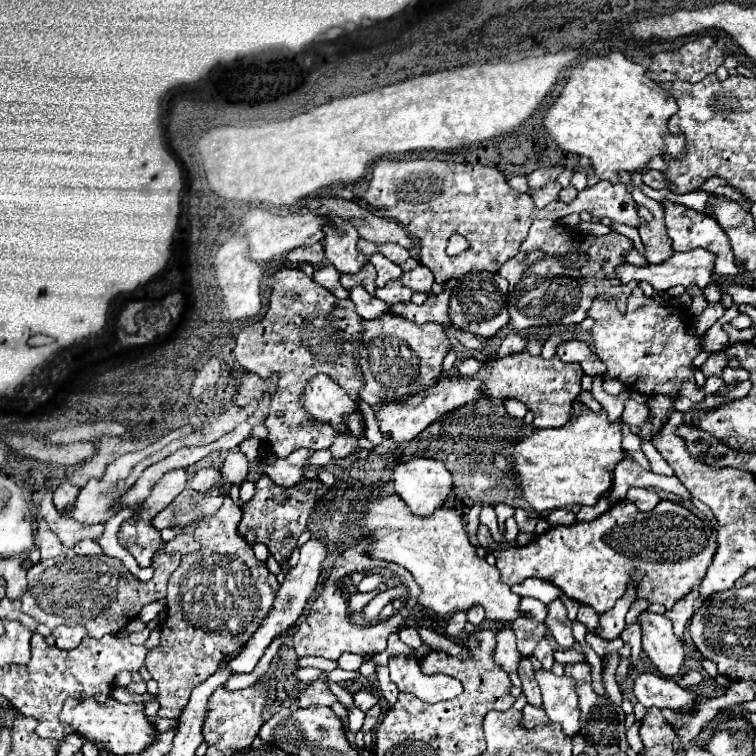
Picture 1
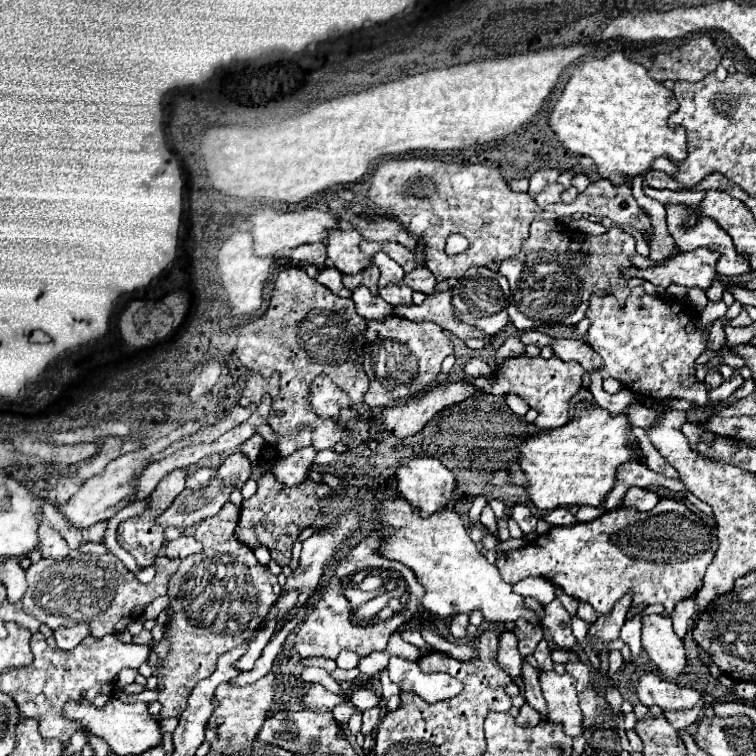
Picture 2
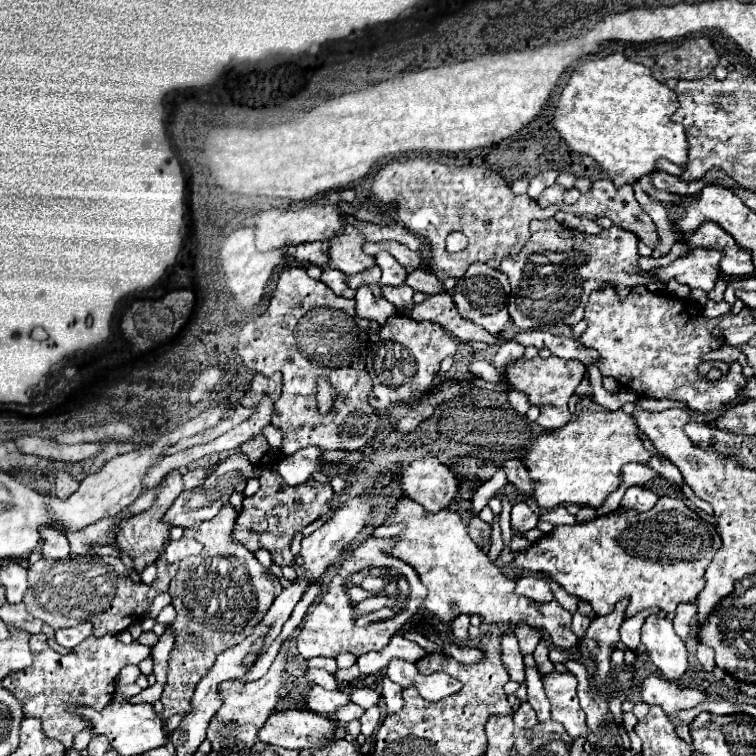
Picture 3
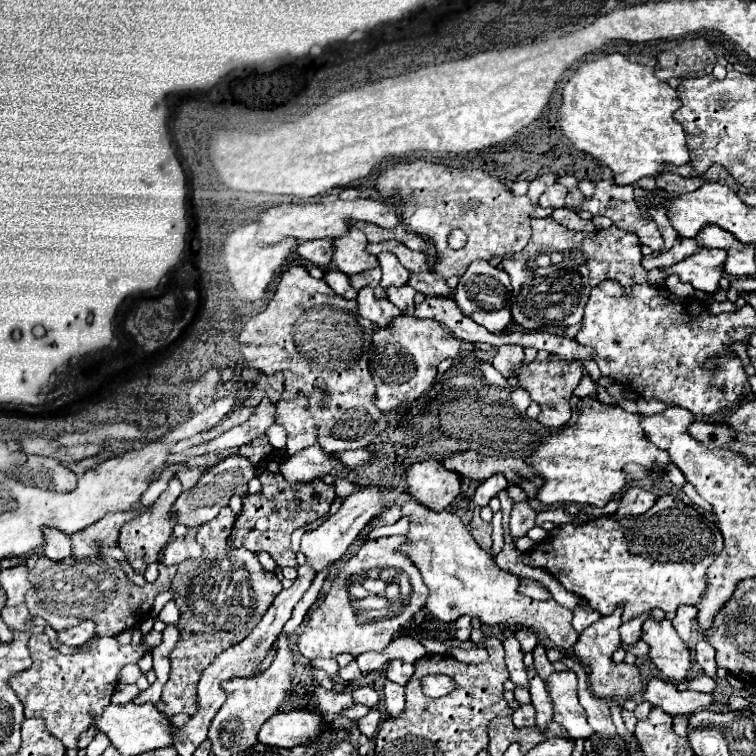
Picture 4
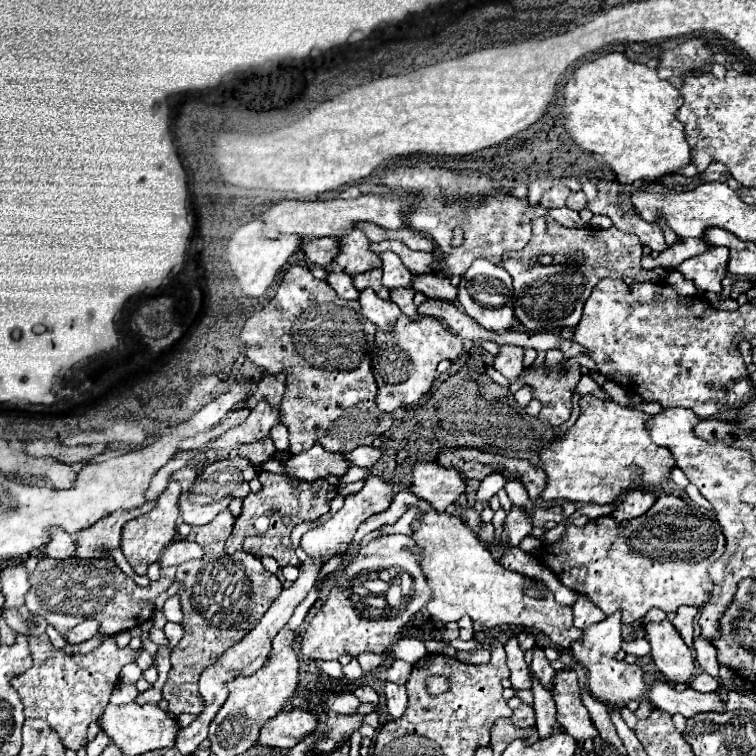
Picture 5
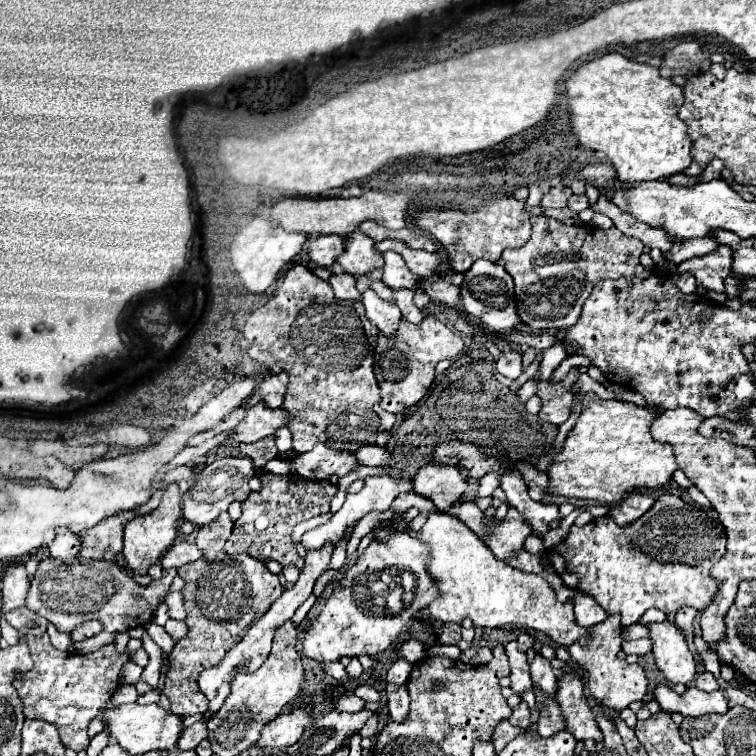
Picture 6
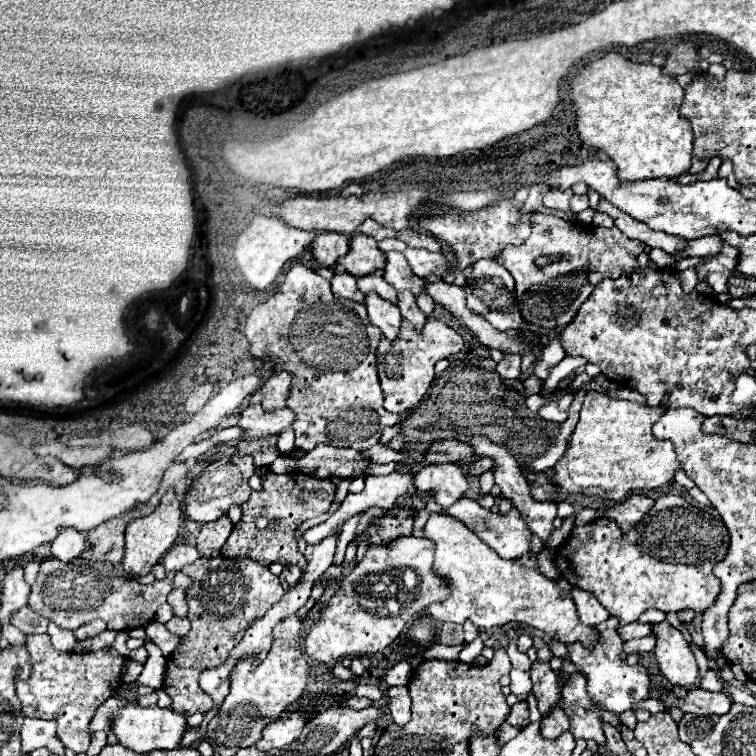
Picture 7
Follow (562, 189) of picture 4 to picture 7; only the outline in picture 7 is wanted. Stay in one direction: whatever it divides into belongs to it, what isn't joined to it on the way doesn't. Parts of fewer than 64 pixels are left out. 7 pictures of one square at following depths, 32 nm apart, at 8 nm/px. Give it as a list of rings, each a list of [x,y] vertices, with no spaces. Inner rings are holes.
[[[572,188],[568,190],[550,190],[546,196],[544,196],[544,206],[550,208],[550,210],[560,210],[560,212],[570,212],[570,200],[572,200],[574,192]]]

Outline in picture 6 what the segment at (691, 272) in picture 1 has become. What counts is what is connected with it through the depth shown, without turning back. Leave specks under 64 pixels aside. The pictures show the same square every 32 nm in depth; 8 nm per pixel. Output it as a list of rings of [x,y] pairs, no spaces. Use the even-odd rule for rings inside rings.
[[[720,246],[716,252],[690,258],[678,264],[678,272],[692,272],[696,282],[714,292],[724,292],[724,280],[732,274],[734,252],[728,246]]]

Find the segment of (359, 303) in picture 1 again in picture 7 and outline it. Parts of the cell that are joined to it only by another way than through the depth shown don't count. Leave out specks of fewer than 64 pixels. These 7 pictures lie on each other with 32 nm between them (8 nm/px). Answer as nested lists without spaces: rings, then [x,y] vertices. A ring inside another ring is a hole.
[[[368,292],[366,294],[366,310],[368,310],[370,322],[374,326],[378,326],[388,340],[394,342],[400,334],[400,322],[402,322],[398,306],[376,296],[374,292]]]

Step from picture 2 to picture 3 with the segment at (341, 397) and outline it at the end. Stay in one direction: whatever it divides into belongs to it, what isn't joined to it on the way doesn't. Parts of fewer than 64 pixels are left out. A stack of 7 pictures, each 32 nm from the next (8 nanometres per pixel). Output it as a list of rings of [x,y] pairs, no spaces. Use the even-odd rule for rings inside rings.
[[[320,380],[318,384],[318,408],[320,412],[328,412],[332,408],[332,400],[334,400],[334,392],[328,386],[326,380]]]

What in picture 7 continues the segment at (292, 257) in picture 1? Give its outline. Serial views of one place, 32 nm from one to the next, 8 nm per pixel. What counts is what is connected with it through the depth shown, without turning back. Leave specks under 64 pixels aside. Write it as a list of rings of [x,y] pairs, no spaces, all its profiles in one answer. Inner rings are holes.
[[[322,232],[312,242],[312,254],[322,266],[334,266],[338,258],[346,256],[350,250],[350,234]]]

